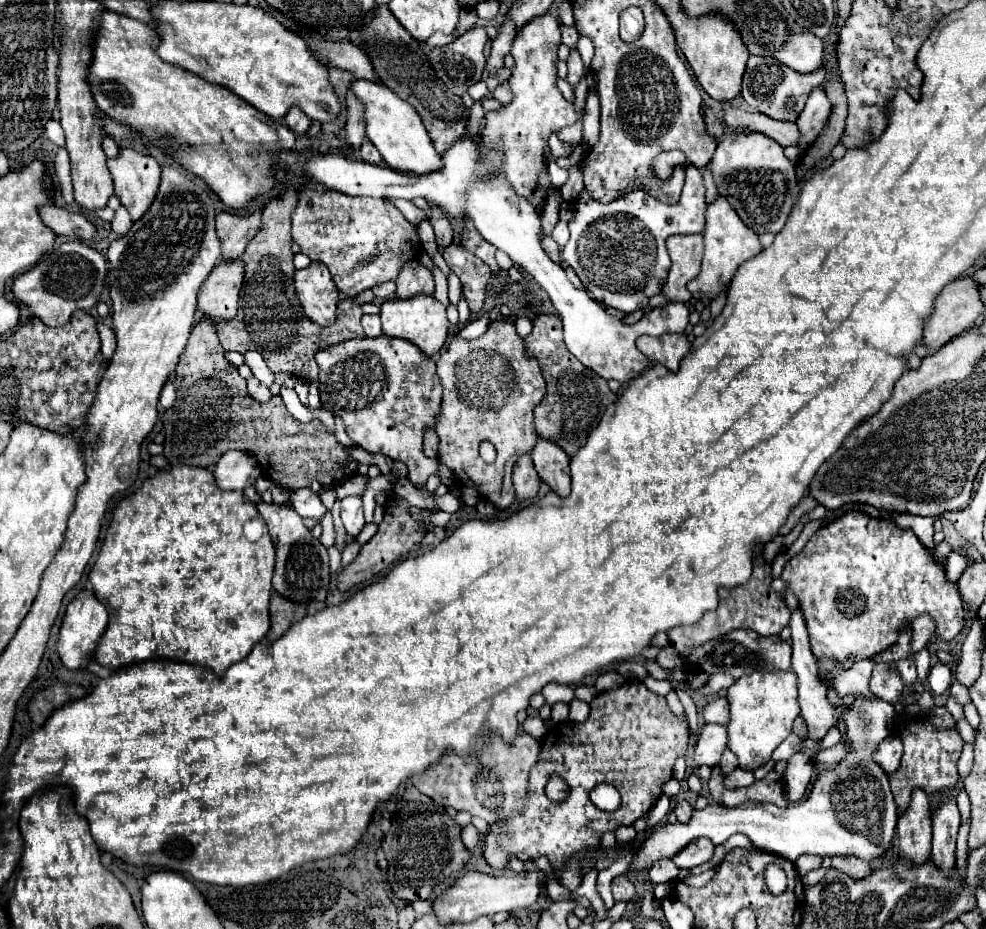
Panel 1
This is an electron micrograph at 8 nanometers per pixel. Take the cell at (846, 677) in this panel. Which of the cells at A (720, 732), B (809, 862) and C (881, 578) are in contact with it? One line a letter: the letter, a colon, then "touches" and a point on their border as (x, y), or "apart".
A: apart
B: apart
C: touches (828, 657)

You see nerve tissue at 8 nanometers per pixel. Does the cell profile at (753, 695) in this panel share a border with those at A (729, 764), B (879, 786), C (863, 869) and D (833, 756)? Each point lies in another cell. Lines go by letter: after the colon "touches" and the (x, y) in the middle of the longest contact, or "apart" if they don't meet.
A: touches (734, 754)
B: touches (796, 691)
C: apart
D: apart

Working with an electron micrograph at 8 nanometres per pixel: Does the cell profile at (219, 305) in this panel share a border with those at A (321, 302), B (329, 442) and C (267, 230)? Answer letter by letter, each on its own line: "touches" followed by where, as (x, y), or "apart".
A: apart
B: touches (207, 316)
C: touches (238, 294)

